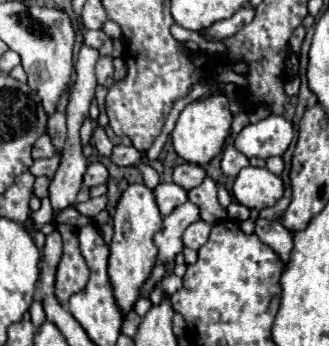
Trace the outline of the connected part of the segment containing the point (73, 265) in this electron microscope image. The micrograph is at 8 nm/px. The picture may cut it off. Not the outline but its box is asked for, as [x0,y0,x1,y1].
[54,225,90,307]

